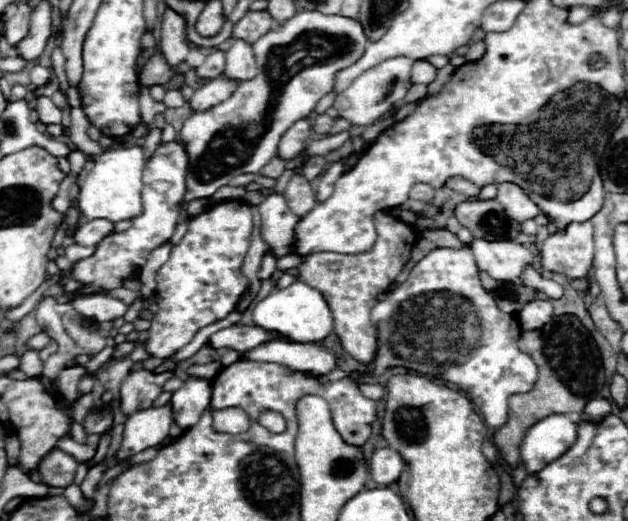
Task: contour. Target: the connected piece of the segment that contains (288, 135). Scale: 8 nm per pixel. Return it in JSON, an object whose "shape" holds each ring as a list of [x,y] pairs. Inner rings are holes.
{"shape":[[[299,120],[295,122],[283,136],[281,136],[281,142],[279,142],[279,150],[277,150],[277,156],[283,158],[283,160],[291,160],[295,158],[297,154],[301,154],[309,142],[309,136],[311,136],[311,126],[307,120]]]}

